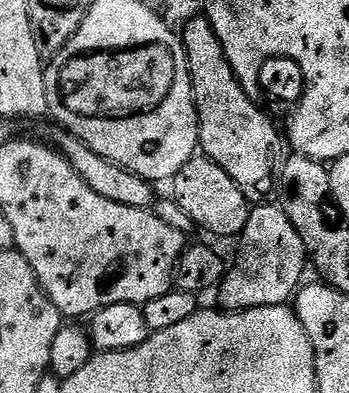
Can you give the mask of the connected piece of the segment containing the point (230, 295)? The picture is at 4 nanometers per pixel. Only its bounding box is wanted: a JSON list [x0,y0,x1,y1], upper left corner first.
[218,206,310,312]

